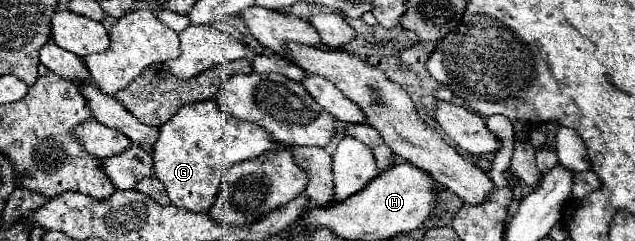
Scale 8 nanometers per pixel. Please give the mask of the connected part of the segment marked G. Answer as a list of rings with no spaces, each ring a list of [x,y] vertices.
[[[200,101],[180,109],[168,123],[162,125],[152,149],[154,175],[164,183],[172,205],[188,211],[208,211],[214,201],[214,183],[224,173],[242,161],[256,159],[266,151],[276,151],[280,143],[268,137],[266,129],[256,123],[244,123],[220,111],[216,101]]]

